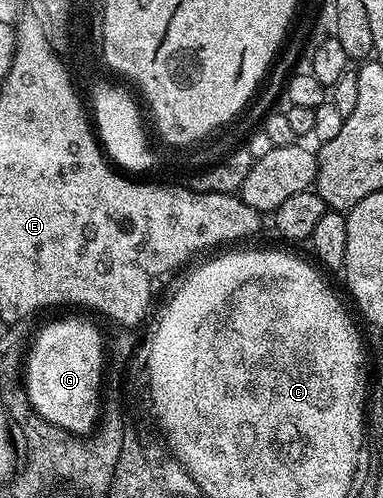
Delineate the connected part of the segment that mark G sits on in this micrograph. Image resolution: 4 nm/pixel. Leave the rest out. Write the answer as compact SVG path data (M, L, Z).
M58 319L39 328L24 361L24 384L33 409L44 420L75 435L91 433L100 416L98 393L103 367L106 343L90 322Z

